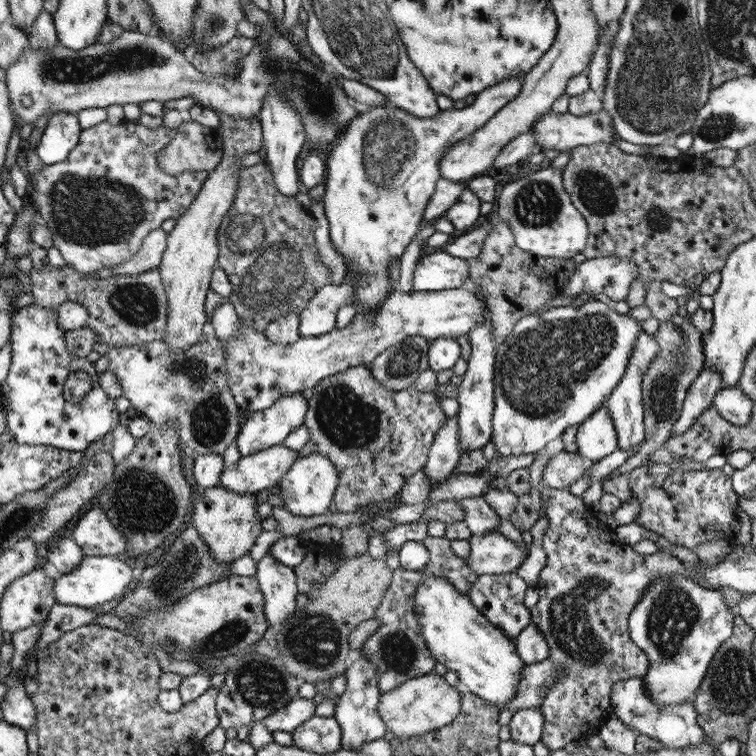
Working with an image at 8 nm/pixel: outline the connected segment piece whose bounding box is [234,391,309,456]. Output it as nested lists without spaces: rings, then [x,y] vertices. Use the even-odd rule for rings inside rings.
[[[302,391],[280,395],[270,407],[251,413],[240,427],[237,435],[236,448],[240,456],[256,454],[261,450],[283,444],[284,439],[299,426],[304,425],[309,401],[302,395]]]

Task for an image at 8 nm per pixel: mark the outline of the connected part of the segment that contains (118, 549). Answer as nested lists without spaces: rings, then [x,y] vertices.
[[[100,508],[88,510],[70,529],[69,537],[82,549],[84,557],[122,557],[128,546],[124,534],[112,526],[112,520]]]

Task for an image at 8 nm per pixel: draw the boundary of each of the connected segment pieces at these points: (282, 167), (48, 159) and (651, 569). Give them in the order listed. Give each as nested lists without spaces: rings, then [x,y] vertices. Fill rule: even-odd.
[[[268,94],[264,98],[259,121],[263,132],[263,148],[266,150],[266,164],[271,169],[274,178],[274,186],[284,196],[292,197],[300,193],[300,180],[298,180],[298,154],[306,140],[306,128],[300,122],[300,116],[296,110],[282,100],[278,94]]]
[[[56,112],[48,119],[36,154],[44,165],[62,162],[78,144],[82,131],[77,113]]]
[[[544,487],[541,493],[541,516],[548,520],[542,536],[542,548],[546,552],[546,566],[540,572],[536,584],[539,600],[530,609],[532,622],[546,638],[550,660],[562,670],[546,693],[539,707],[545,719],[541,742],[551,751],[564,749],[568,743],[598,735],[602,722],[613,715],[612,687],[618,680],[644,677],[648,670],[648,655],[640,649],[629,635],[628,618],[634,606],[640,602],[644,592],[662,576],[684,576],[690,579],[684,563],[664,551],[653,555],[642,555],[634,551],[631,544],[616,538],[614,531],[602,530],[598,514],[585,507],[582,497],[570,493],[569,489]]]

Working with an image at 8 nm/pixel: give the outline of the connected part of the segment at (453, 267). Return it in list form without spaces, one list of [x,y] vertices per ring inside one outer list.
[[[443,252],[421,257],[414,270],[412,291],[458,289],[468,285],[469,262]]]

